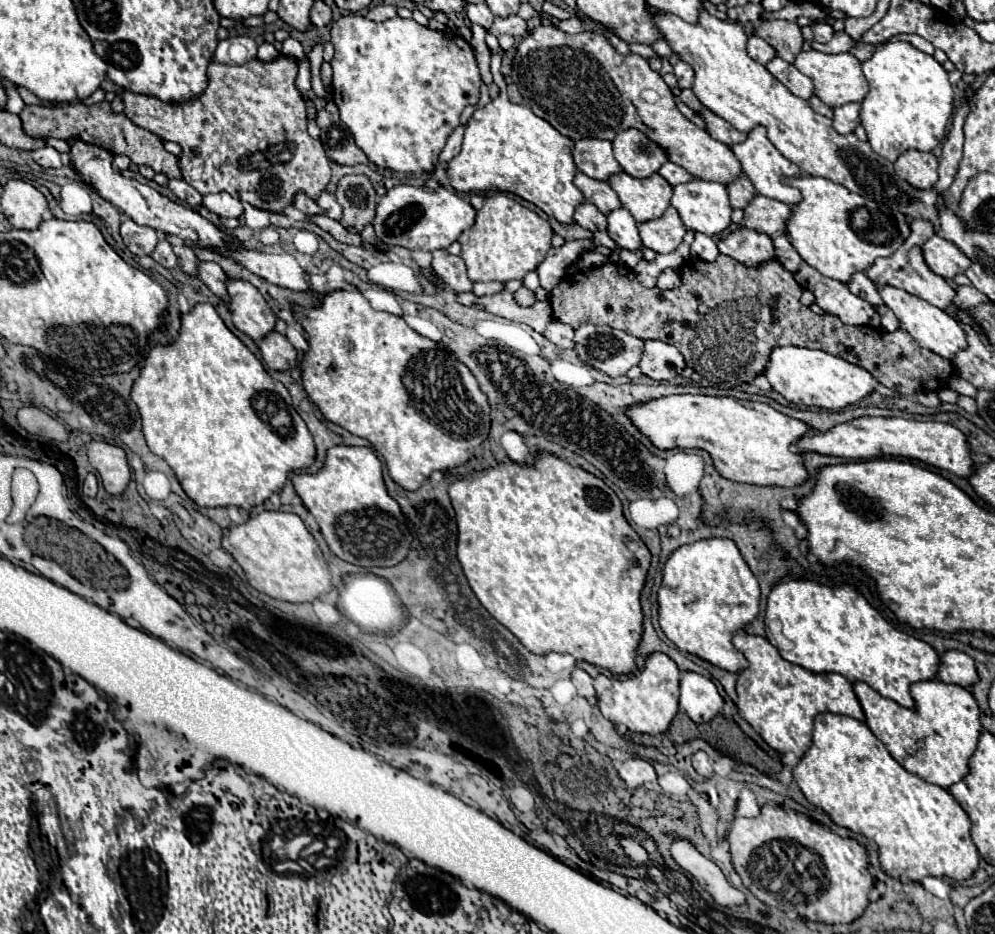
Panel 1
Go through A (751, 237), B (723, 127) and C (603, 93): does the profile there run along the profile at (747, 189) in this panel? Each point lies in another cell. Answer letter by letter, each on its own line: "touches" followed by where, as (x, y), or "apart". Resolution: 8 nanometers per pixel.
A: apart
B: apart
C: touches (733, 178)

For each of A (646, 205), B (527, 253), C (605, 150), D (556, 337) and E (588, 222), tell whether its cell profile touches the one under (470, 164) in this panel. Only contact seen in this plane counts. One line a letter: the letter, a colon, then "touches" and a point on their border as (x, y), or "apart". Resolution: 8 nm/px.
A: apart
B: touches (499, 191)
C: touches (573, 158)
D: apart
E: touches (574, 210)

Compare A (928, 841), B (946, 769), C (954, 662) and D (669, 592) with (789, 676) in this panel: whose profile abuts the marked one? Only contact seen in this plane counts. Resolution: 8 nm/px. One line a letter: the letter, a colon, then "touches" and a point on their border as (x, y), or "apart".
A: touches (828, 712)
B: touches (859, 702)
C: apart
D: touches (739, 651)

